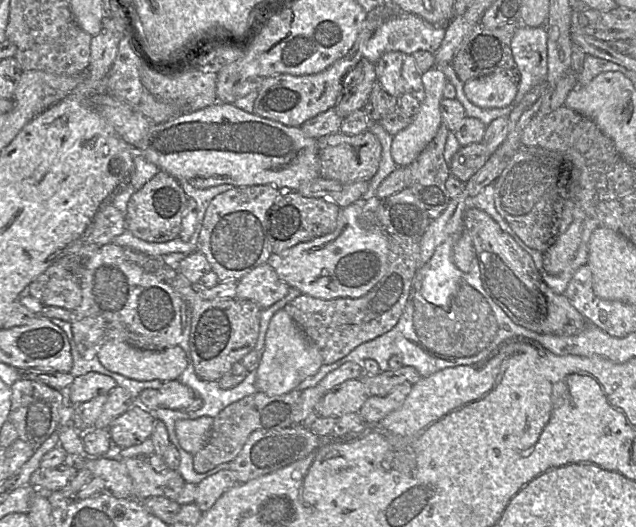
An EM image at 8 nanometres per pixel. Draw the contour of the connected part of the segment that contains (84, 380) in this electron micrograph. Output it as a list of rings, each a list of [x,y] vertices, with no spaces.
[[[89,372],[74,378],[65,392],[65,397],[70,404],[82,404],[97,396],[108,395],[116,386],[113,378]]]

